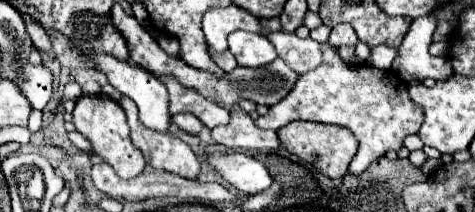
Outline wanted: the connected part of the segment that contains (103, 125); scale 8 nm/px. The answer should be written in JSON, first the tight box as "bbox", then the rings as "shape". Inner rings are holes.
{"bbox":[71,94,147,178],"shape":[[[105,94],[81,96],[75,102],[75,110],[73,110],[73,120],[71,122],[73,122],[75,130],[81,132],[91,142],[93,154],[101,156],[107,164],[111,164],[121,178],[135,178],[137,174],[143,172],[147,162],[145,162],[143,154],[131,144],[127,118],[123,114],[123,108],[115,100],[111,100]]]}

